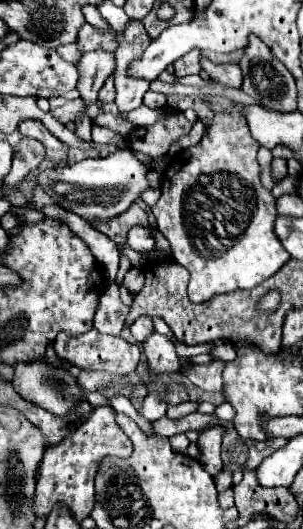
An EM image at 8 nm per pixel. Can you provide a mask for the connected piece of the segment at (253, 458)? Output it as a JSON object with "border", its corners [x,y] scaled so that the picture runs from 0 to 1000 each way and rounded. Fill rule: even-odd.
{"border":[[[749,811],[736,822],[736,875],[762,890],[809,890],[809,887],[848,887],[875,864],[908,856],[921,845],[934,845],[947,834],[914,826],[894,834],[835,834],[835,830],[802,830],[776,819],[776,811]]]}

